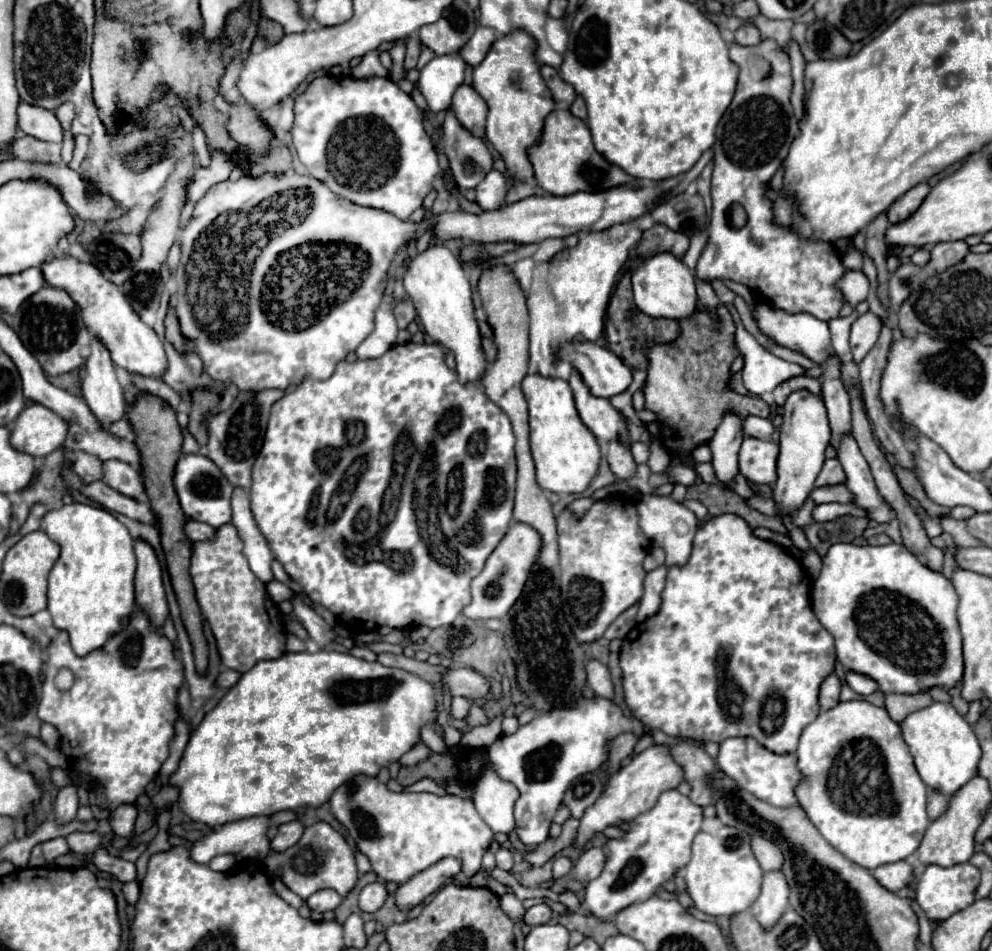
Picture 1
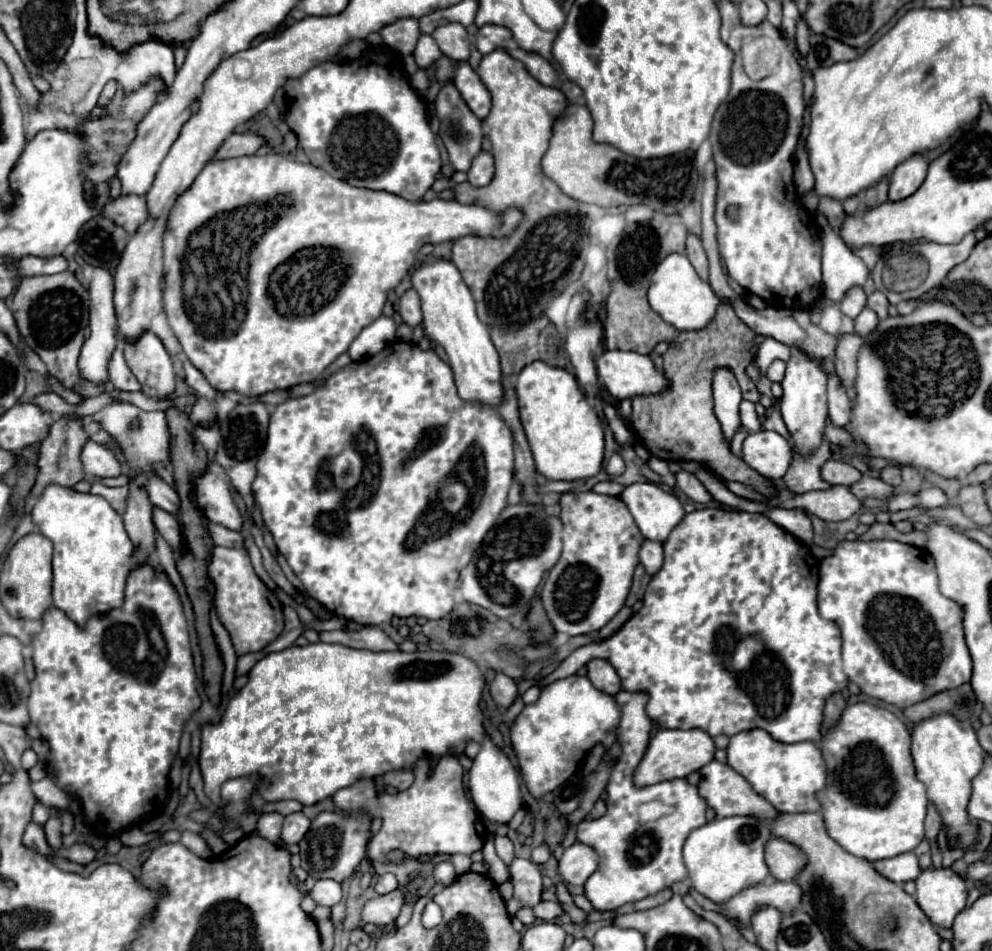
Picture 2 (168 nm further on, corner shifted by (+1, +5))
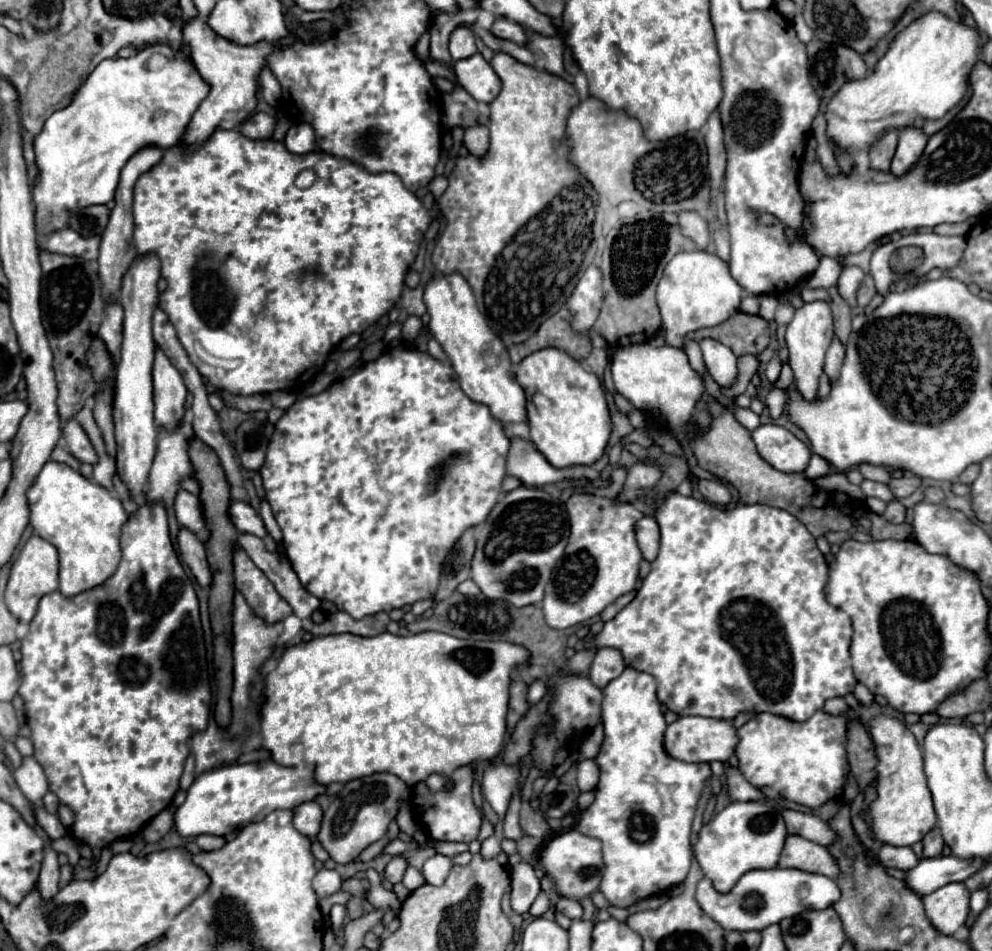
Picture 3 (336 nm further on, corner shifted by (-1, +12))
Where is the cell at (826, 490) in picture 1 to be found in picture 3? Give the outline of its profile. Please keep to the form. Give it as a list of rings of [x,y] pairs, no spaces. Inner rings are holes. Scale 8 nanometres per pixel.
[[[903,476],[903,478],[891,478],[891,480],[887,482],[887,486],[889,486],[889,490],[895,494],[895,498],[905,498],[905,496],[913,494],[919,484],[921,484],[921,482],[919,482],[919,478],[915,478],[915,476],[909,476],[909,478],[907,478],[907,476]]]

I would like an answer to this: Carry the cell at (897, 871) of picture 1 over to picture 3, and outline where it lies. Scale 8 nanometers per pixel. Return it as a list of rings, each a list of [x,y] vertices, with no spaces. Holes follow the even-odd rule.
[[[885,844],[879,850],[877,860],[885,866],[885,868],[897,868],[897,870],[911,870],[919,864],[917,856],[913,854],[913,850],[909,846],[905,848],[897,848],[897,846],[889,846]]]

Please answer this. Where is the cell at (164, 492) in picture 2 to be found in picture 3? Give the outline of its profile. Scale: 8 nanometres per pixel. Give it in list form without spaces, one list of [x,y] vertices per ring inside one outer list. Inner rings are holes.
[[[177,490],[173,508],[175,508],[177,522],[189,528],[205,542],[205,524],[201,524],[201,502],[197,500],[197,496],[189,494],[187,490]]]

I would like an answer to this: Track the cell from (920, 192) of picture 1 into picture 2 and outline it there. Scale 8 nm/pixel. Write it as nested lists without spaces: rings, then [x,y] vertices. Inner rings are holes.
[[[911,155],[911,159],[905,159],[895,167],[891,173],[891,185],[889,185],[889,201],[899,201],[909,195],[913,195],[927,175],[927,161],[923,155]]]

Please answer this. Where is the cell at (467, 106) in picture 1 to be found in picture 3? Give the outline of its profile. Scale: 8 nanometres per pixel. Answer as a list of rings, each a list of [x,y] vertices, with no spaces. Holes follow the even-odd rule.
[[[473,54],[469,58],[455,62],[455,74],[459,84],[477,100],[477,102],[493,102],[501,90],[501,80],[483,60],[481,54]]]

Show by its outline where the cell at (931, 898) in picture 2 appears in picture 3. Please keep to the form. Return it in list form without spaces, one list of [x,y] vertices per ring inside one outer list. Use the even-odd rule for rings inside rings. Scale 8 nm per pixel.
[[[951,882],[943,888],[923,896],[925,912],[931,924],[945,934],[953,934],[967,922],[969,890],[963,882]]]

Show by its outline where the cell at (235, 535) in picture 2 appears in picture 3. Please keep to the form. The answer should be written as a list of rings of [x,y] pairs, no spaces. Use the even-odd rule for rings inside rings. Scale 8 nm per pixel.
[[[239,534],[237,544],[249,554],[249,558],[257,564],[257,568],[265,572],[265,576],[275,584],[277,592],[289,602],[289,606],[293,609],[293,614],[283,621],[284,630],[276,642],[276,647],[279,647],[294,638],[300,630],[303,630],[303,622],[305,622],[307,618],[311,618],[313,610],[317,610],[317,608],[321,606],[321,600],[315,598],[313,594],[309,594],[309,592],[301,586],[301,582],[297,580],[297,574],[293,572],[291,564],[289,564],[283,556],[279,556],[279,554],[271,554],[271,552],[265,550],[265,544],[263,544],[261,538],[257,538],[257,536],[253,536],[253,534]]]

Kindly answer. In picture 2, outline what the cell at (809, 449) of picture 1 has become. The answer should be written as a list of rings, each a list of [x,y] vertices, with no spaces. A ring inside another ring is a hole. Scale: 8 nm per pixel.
[[[793,349],[797,351],[789,361],[787,361],[787,371],[785,371],[785,379],[781,381],[783,385],[783,397],[781,397],[781,413],[783,413],[783,419],[785,419],[785,425],[791,433],[791,443],[793,447],[801,453],[801,455],[809,455],[813,453],[821,439],[823,439],[823,429],[825,429],[825,419],[827,419],[827,371],[823,369],[821,361],[799,351],[799,349]]]

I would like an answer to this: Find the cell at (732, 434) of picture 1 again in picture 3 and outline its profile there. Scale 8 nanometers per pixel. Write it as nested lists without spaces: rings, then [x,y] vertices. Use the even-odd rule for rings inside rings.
[[[703,340],[701,350],[703,350],[703,360],[713,380],[721,388],[731,388],[739,378],[737,358],[733,356],[733,352],[717,340]]]

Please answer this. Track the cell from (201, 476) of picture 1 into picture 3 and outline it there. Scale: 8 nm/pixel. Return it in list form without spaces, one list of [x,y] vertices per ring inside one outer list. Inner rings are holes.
[[[231,500],[227,512],[229,512],[229,518],[231,518],[233,526],[235,526],[239,532],[249,532],[249,534],[255,534],[255,536],[259,536],[259,538],[263,538],[263,536],[267,534],[261,518],[257,516],[257,512],[255,512],[249,504]]]

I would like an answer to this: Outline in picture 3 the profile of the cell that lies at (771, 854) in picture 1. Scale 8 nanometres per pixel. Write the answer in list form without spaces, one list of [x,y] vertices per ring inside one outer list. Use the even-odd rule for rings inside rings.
[[[797,834],[787,836],[781,858],[779,858],[779,866],[823,874],[829,878],[837,878],[837,872],[839,872],[833,856],[825,846]]]

